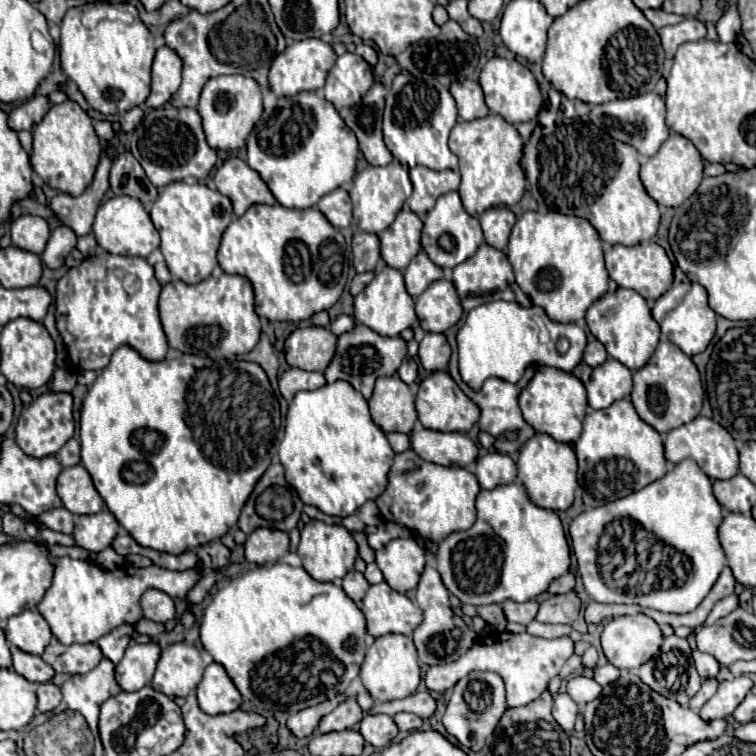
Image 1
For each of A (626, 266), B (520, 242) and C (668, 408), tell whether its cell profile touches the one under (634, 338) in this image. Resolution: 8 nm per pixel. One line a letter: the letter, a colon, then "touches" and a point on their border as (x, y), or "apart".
A: touches (636, 291)
B: touches (591, 305)
C: touches (649, 357)

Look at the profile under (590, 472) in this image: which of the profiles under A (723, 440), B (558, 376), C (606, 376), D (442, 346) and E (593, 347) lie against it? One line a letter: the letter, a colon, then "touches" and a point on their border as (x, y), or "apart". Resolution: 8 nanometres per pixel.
A: touches (664, 452)
B: touches (581, 427)
C: touches (611, 404)
D: apart
E: apart

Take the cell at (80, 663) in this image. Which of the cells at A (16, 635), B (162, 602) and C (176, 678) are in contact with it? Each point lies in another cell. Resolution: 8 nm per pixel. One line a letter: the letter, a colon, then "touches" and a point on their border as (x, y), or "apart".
A: touches (46, 646)
B: apart
C: apart

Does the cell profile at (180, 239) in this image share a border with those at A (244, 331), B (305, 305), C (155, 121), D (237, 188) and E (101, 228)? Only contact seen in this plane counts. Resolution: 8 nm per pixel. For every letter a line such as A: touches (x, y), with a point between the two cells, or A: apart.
A: touches (192, 283)
B: touches (220, 242)
C: touches (184, 181)
D: touches (227, 198)
E: touches (155, 228)

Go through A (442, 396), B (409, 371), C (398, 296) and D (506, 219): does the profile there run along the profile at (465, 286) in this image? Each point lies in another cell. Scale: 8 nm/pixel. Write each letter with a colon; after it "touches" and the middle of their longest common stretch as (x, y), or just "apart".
A: apart
B: apart
C: apart
D: touches (494, 246)

